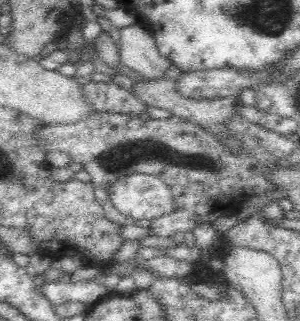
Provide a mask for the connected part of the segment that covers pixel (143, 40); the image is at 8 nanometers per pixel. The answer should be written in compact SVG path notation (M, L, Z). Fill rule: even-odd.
M132 25L119 30L122 40L122 48L119 51L120 64L147 81L168 79L165 74L174 69L174 66L160 55L153 36L148 35L144 29L132 29Z

